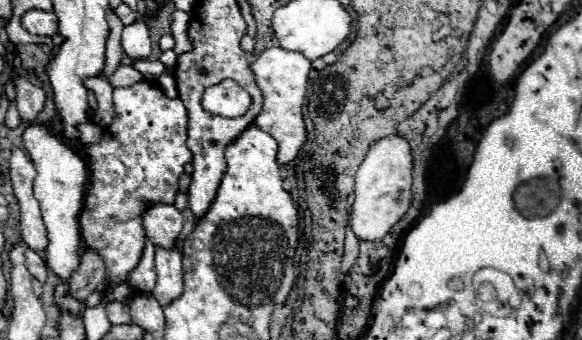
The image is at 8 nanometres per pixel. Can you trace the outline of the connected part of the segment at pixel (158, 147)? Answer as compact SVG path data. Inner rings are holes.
M142 80L128 88L122 88L122 128L128 138L120 138L120 88L114 88L114 110L116 110L116 116L112 124L106 128L102 140L96 146L92 144L82 148L82 154L88 158L88 166L90 166L90 188L80 214L80 228L82 228L82 238L86 246L96 248L102 254L106 262L106 280L122 282L138 264L144 248L146 234L140 222L140 214L150 204L174 202L174 196L178 192L178 176L184 172L184 164L192 160L192 154L186 148L188 114L182 100L166 98L164 92L150 80Z

